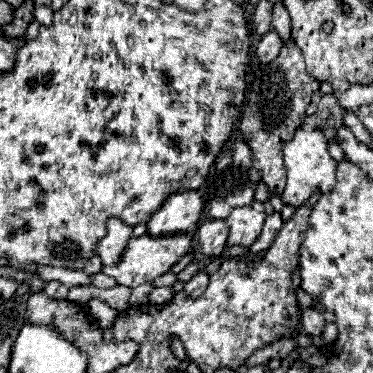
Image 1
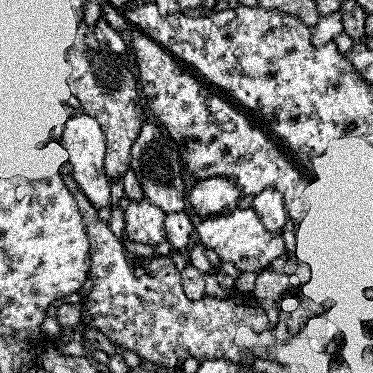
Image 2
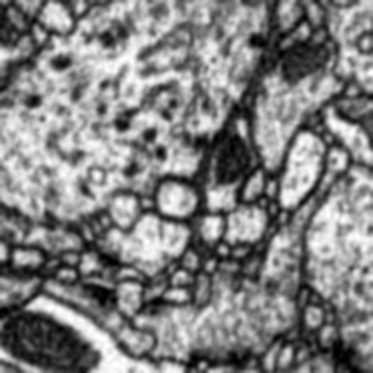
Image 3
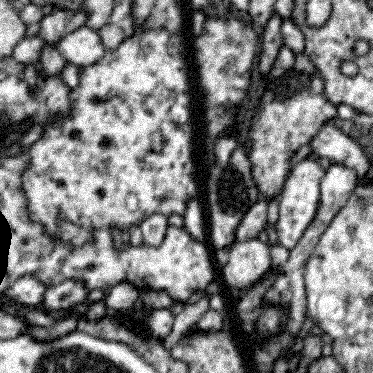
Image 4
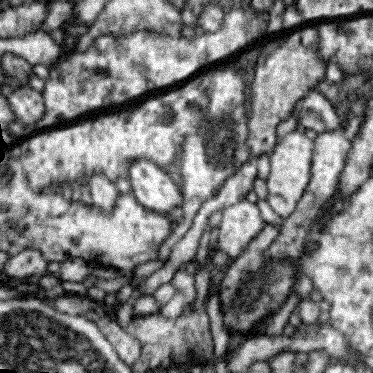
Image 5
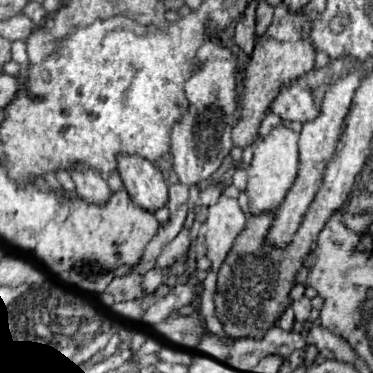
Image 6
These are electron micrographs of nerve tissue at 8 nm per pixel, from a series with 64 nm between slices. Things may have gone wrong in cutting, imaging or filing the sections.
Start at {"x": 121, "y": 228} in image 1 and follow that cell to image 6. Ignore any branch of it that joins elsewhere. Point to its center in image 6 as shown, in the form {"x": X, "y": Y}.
{"x": 91, "y": 186}

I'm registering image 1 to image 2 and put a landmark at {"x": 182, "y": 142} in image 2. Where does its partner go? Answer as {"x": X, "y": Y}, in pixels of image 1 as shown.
{"x": 207, "y": 153}

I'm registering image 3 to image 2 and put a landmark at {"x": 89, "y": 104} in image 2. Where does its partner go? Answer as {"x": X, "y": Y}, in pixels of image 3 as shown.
{"x": 305, "y": 114}

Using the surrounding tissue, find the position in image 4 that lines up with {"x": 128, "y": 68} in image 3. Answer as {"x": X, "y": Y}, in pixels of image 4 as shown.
{"x": 158, "y": 94}

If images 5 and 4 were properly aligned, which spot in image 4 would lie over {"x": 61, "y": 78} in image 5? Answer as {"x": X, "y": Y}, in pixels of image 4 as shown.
{"x": 103, "y": 79}

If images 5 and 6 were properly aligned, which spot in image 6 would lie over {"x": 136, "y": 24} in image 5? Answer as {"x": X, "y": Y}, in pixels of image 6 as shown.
{"x": 112, "y": 3}

